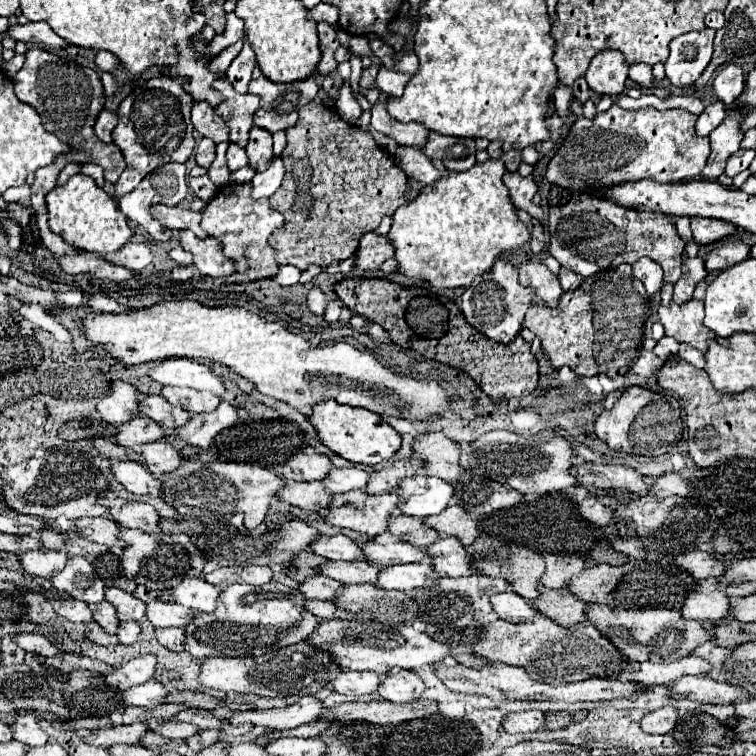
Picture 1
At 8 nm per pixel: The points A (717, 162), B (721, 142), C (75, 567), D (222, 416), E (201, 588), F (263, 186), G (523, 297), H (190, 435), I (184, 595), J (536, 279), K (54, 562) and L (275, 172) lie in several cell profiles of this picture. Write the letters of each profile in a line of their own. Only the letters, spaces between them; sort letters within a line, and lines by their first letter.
A B
C
D H
E I
F L
G
J
K

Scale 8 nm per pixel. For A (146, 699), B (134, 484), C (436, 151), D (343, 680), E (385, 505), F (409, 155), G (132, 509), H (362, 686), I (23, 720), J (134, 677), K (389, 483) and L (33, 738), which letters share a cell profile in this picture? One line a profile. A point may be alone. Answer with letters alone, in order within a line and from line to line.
A
B
C
D H
E
F
G
I L
J
K

